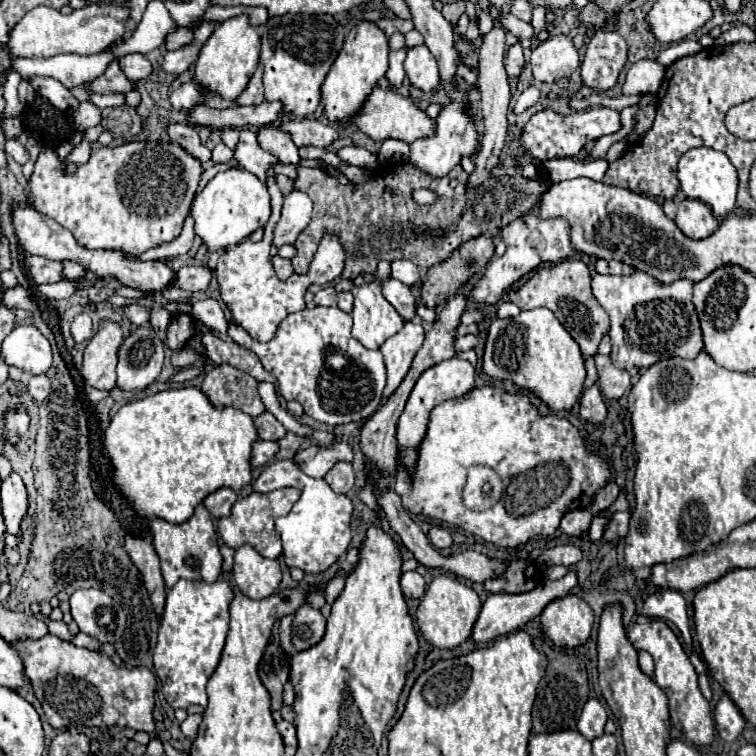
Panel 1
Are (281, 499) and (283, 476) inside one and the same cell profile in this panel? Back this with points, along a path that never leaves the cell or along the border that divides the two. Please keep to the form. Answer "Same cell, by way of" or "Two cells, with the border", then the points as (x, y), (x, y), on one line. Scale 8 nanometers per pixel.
Two cells, with the border (254, 492), (275, 492), (277, 489), (287, 487), (297, 488), (301, 492), (300, 498), (292, 506), (292, 510), (275, 521), (275, 527), (281, 539)

